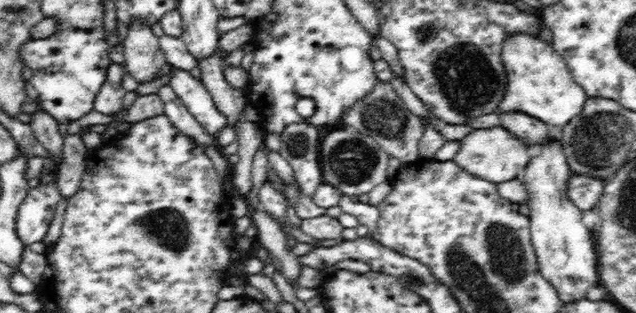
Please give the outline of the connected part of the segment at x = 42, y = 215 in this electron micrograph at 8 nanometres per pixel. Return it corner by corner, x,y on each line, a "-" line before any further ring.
39,183
30,188
17,209
17,235
27,246
35,242
43,242
44,236
51,226
55,207
61,200
57,191
57,183

